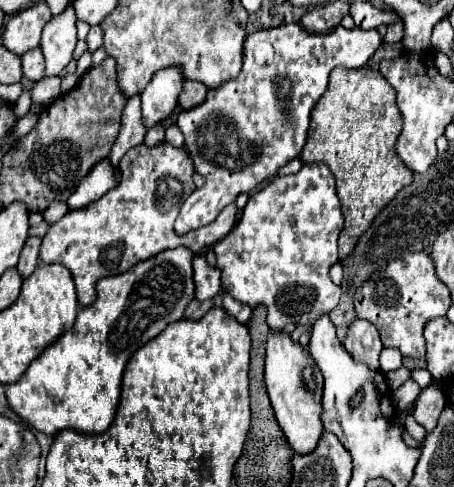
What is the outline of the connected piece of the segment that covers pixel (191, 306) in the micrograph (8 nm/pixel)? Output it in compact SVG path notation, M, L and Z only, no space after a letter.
M194 299L192 303L188 303L188 307L184 311L184 319L192 319L192 321L200 319L200 317L206 315L208 309L212 309L212 305L214 305L212 301L198 301L198 299Z

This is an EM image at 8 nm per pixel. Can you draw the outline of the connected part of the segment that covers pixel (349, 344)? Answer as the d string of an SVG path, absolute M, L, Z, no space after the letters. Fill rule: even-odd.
M354 319L352 325L348 327L344 347L356 361L362 361L362 363L370 365L372 369L380 369L378 357L382 351L382 343L380 343L380 335L378 335L376 327L372 327L372 323Z

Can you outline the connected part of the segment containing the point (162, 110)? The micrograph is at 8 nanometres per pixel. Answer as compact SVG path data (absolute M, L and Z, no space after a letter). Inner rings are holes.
M168 67L158 71L148 87L140 93L142 99L142 123L146 129L166 121L176 105L178 105L178 93L182 91L184 77L180 75L178 67Z

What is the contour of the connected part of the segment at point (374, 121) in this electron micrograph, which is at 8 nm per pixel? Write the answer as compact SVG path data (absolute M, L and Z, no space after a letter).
M336 67L332 71L328 89L312 111L308 141L300 153L300 161L326 163L336 177L336 189L338 189L338 197L342 201L342 213L344 213L344 227L338 239L340 259L344 259L354 249L356 241L368 229L368 225L380 213L380 209L386 207L402 187L412 183L412 171L396 157L396 151L394 151L400 131L402 131L402 115L396 105L396 91L378 71L368 69L368 67L362 67L362 69Z

